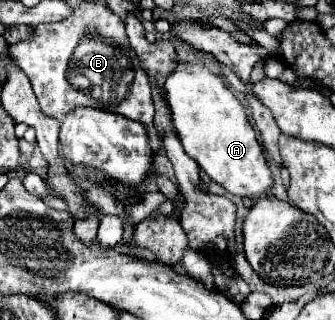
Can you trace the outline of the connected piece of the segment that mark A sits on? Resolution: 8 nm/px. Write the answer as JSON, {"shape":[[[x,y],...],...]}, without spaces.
{"shape":[[[180,63],[166,79],[166,95],[172,111],[172,123],[184,151],[212,181],[238,197],[274,197],[274,177],[266,155],[262,153],[262,143],[246,117],[244,105],[216,73],[204,65]]]}

